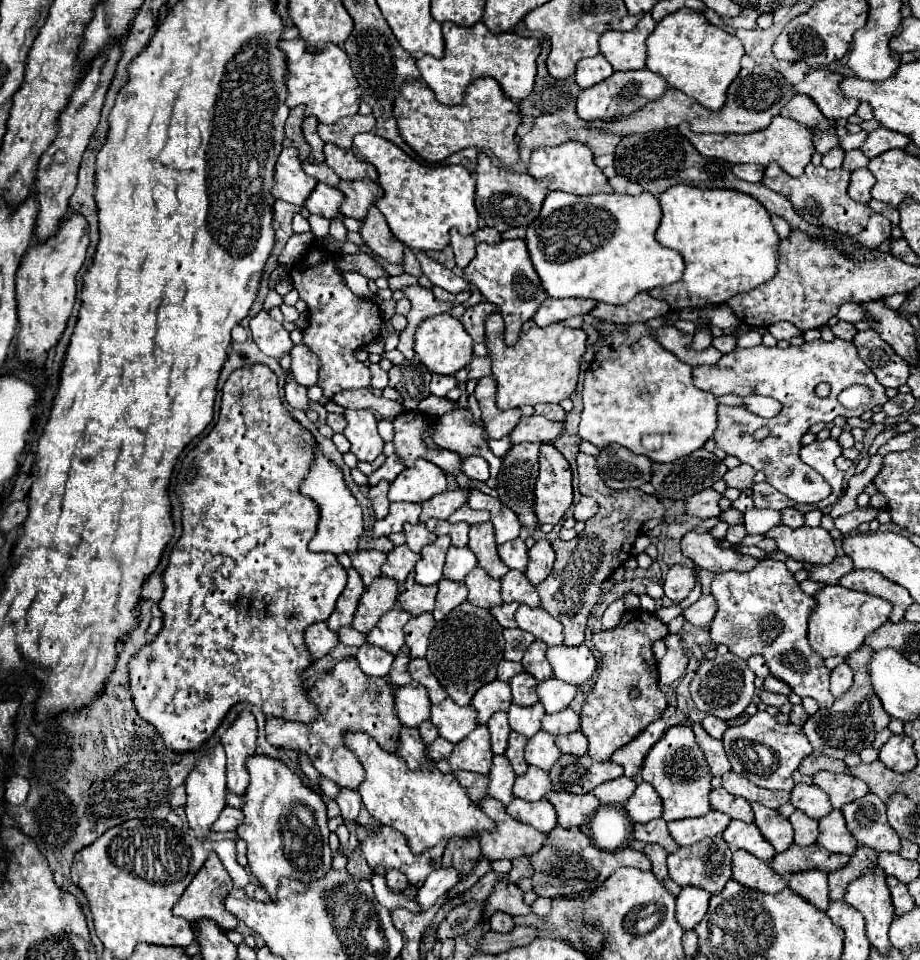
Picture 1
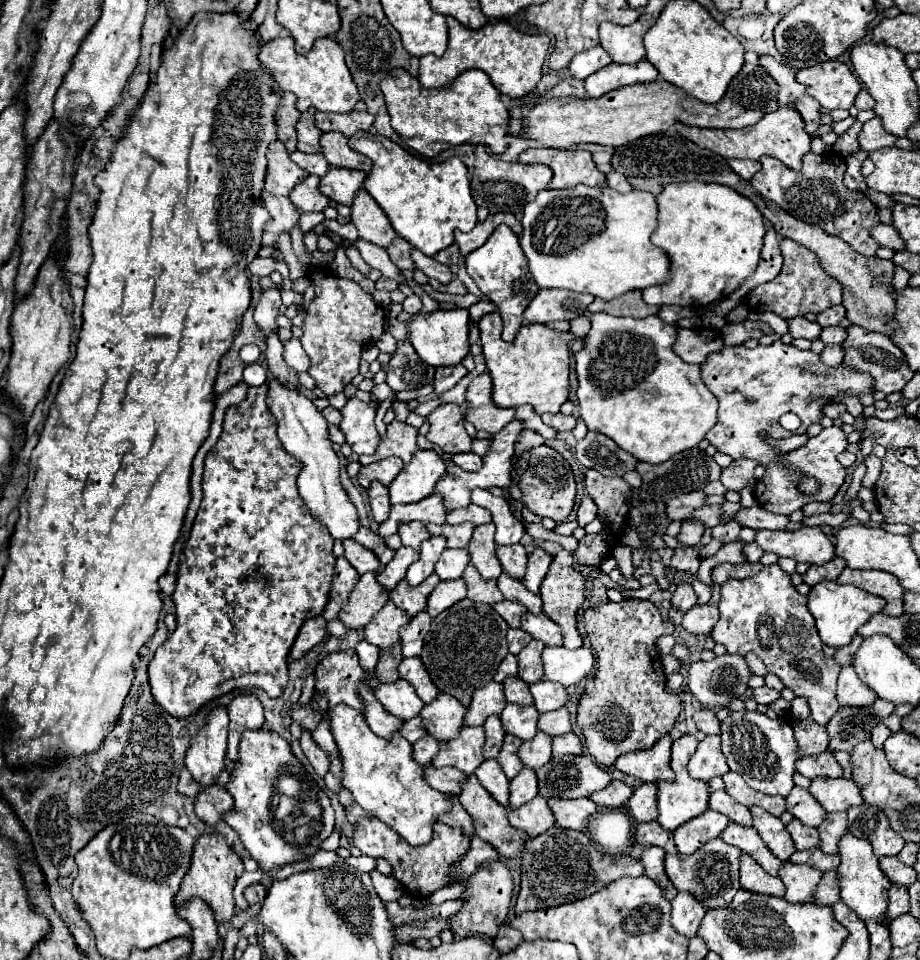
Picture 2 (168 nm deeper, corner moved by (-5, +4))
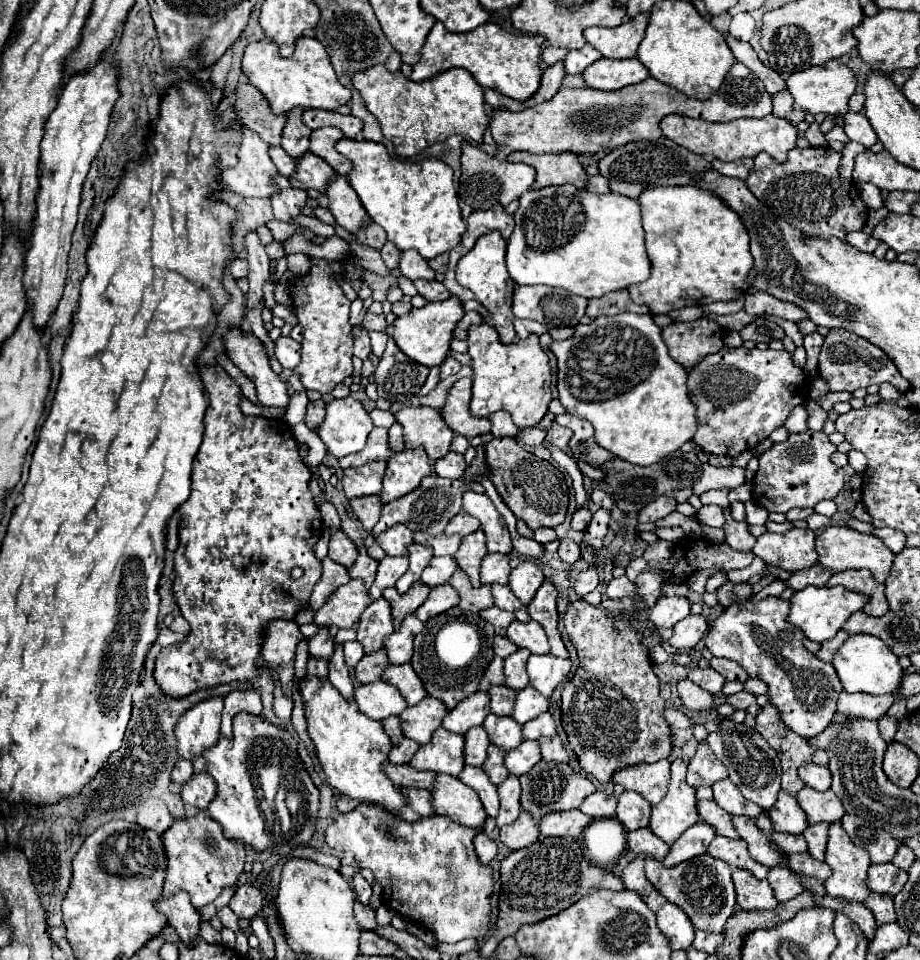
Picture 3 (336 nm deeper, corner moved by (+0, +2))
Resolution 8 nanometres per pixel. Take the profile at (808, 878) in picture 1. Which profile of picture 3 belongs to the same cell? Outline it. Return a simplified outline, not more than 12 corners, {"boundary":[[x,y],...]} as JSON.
{"boundary":[[773,866],[767,876],[777,902],[803,892],[799,876]]}

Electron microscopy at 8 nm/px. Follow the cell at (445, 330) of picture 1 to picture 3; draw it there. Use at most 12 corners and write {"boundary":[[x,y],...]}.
{"boundary":[[457,296],[393,322],[401,352],[431,368],[449,352],[463,316]]}

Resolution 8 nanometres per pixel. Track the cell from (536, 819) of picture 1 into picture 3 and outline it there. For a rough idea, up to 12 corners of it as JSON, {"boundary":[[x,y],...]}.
{"boundary":[[525,810],[501,828],[509,850],[527,848],[539,838],[539,826]]}

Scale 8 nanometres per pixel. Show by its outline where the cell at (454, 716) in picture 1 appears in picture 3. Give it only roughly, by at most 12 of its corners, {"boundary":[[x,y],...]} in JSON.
{"boundary":[[427,696],[399,714],[403,736],[425,744],[447,708]]}

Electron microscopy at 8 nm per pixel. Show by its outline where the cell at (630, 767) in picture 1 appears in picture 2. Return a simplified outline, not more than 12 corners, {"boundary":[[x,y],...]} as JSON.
{"boundary":[[666,734],[614,766],[642,782],[672,780]]}

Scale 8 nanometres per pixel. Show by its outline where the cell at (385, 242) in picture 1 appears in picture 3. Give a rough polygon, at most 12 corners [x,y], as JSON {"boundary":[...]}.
{"boundary":[[345,176],[325,188],[329,212],[339,226],[357,234],[369,224],[359,196]]}

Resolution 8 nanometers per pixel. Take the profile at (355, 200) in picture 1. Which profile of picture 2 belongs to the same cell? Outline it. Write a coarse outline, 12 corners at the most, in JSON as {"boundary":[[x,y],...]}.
{"boundary":[[330,168],[320,190],[334,202],[352,206],[366,174]]}

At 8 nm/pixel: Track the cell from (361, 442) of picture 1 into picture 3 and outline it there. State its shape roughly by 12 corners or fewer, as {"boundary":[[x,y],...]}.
{"boundary":[[347,396],[325,404],[317,434],[335,458],[363,450],[373,422]]}

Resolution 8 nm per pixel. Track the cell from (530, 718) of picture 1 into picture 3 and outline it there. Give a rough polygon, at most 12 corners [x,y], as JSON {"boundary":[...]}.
{"boundary":[[489,714],[483,728],[491,744],[509,752],[523,742],[511,716]]}

